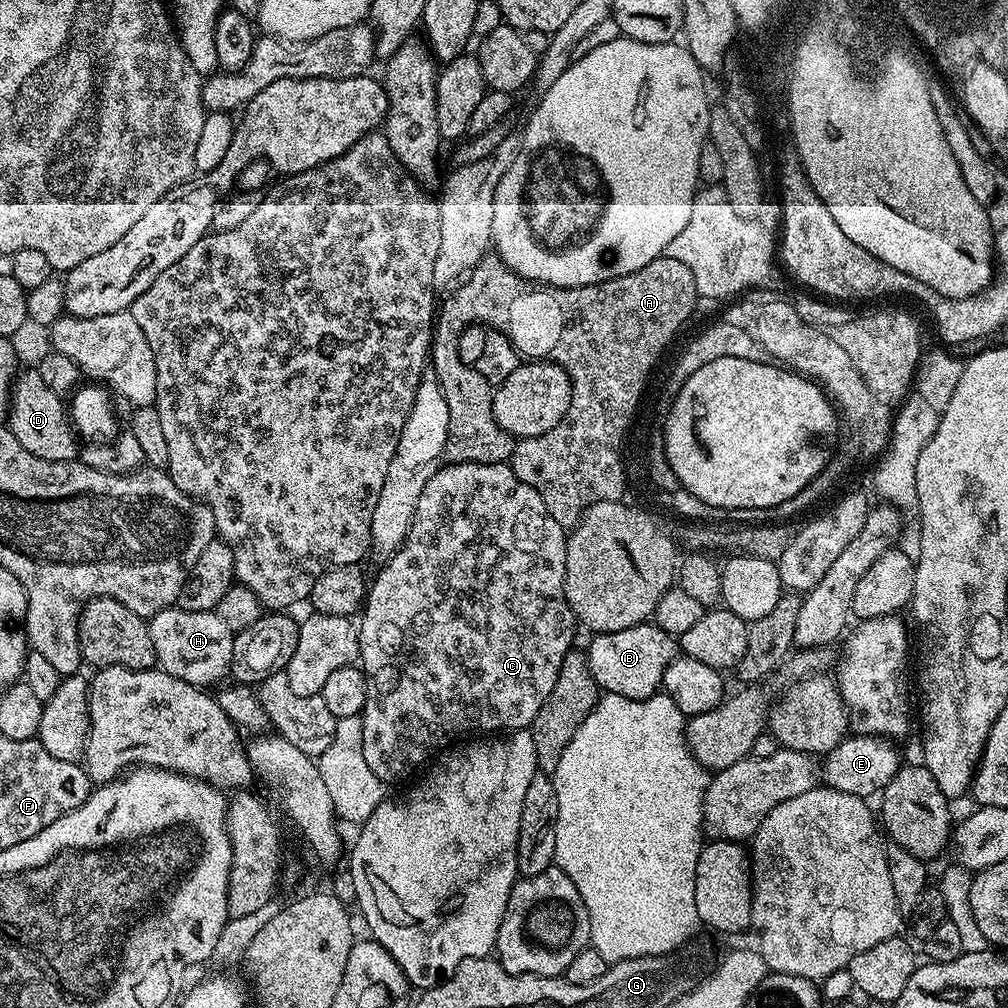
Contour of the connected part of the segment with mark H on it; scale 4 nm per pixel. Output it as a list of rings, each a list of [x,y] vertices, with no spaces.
[[[173,606],[154,614],[148,620],[148,629],[157,665],[166,674],[197,686],[209,686],[219,685],[231,673],[234,633],[222,618],[218,618],[216,611],[187,612]]]

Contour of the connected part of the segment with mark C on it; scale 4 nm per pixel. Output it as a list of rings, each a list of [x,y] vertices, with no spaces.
[[[445,463],[434,474],[434,478],[426,482],[426,490],[422,490],[422,498],[418,498],[414,522],[410,526],[408,536],[403,546],[387,557],[385,564],[388,565],[377,574],[376,581],[371,581],[362,615],[358,620],[359,663],[368,677],[368,700],[364,703],[364,711],[360,716],[362,755],[366,757],[370,770],[374,770],[379,780],[400,780],[415,764],[427,765],[437,753],[447,749],[455,741],[452,740],[455,736],[467,737],[468,728],[481,728],[484,731],[481,733],[484,734],[500,734],[505,730],[524,730],[531,725],[538,710],[542,710],[546,698],[550,698],[554,682],[558,682],[558,672],[562,670],[566,654],[573,651],[572,639],[576,636],[576,628],[578,629],[576,615],[568,605],[564,593],[567,545],[565,528],[558,526],[554,518],[550,518],[546,502],[542,502],[538,490],[534,490],[534,486],[526,486],[526,482],[522,482],[518,474],[514,474],[511,463]]]

